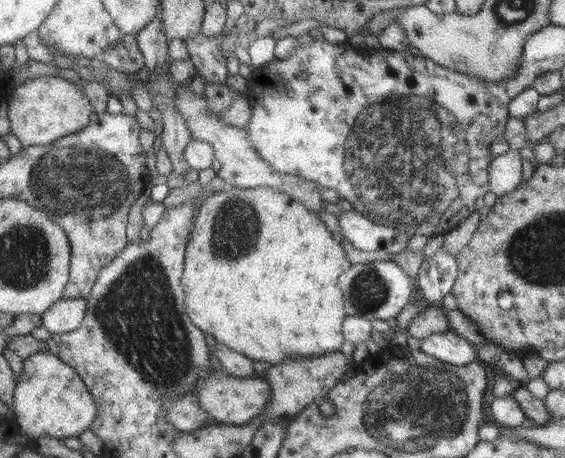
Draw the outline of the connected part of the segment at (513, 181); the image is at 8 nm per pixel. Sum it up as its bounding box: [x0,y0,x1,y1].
[488,150,523,197]

